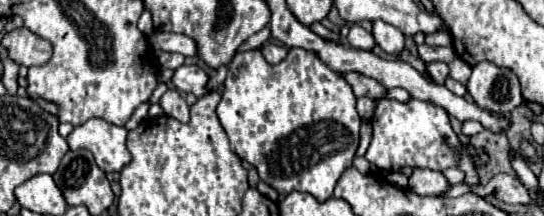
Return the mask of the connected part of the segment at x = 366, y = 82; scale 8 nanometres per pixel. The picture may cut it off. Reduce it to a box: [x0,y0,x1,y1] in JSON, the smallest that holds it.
[345,73,387,101]

